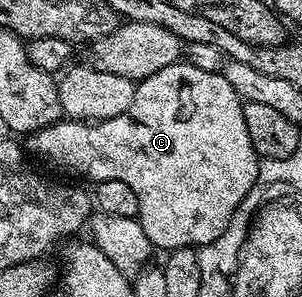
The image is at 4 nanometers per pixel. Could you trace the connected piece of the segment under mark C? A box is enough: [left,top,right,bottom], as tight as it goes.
[28,60,259,252]

